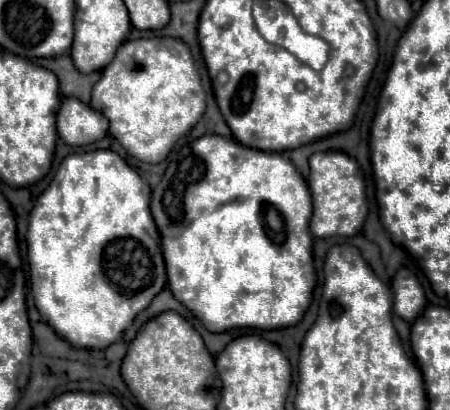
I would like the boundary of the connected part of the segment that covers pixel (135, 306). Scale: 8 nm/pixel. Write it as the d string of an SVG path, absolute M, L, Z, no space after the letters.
M95 150L95 152L83 152L83 154L71 154L67 156L53 182L49 184L49 188L37 198L31 216L29 216L29 230L27 230L27 246L29 246L29 268L31 268L31 294L35 300L35 306L41 314L41 318L61 336L65 338L73 348L91 348L91 350L103 350L109 344L117 342L119 336L133 324L135 316L139 312L143 312L151 300L163 290L163 286L167 284L167 274L165 274L165 262L163 262L163 254L161 254L161 244L145 230L145 222L153 222L150 210L151 188L149 184L131 168L125 164L125 160L115 154L113 150Z

